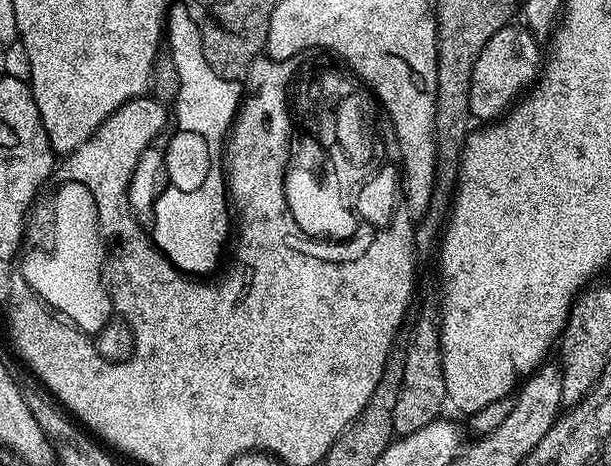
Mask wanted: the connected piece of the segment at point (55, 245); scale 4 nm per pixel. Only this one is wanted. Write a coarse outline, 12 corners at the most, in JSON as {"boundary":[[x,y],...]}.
{"boundary":[[60,183],[21,274],[80,332],[113,316],[93,194]]}

